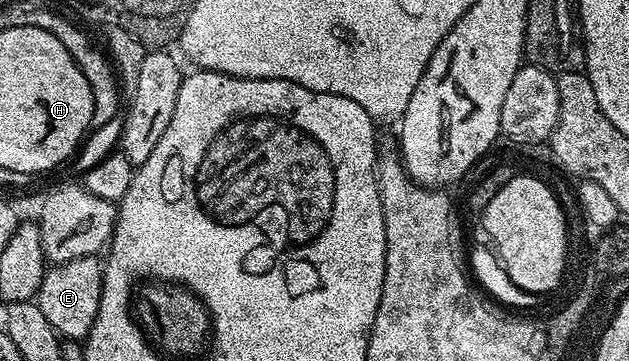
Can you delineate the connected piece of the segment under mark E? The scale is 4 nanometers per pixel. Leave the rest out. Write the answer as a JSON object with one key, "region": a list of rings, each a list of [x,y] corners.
{"region":[[[95,254],[79,256],[79,260],[59,262],[46,269],[35,301],[43,316],[47,316],[47,324],[51,324],[51,328],[55,328],[62,339],[88,338],[91,324],[95,324],[95,316],[99,312],[99,296],[104,275],[102,259]]]}

